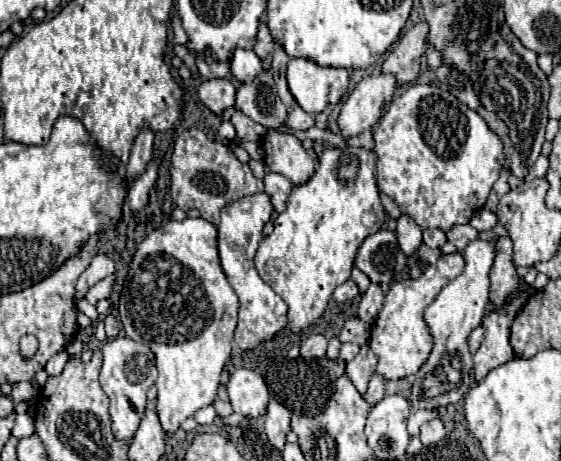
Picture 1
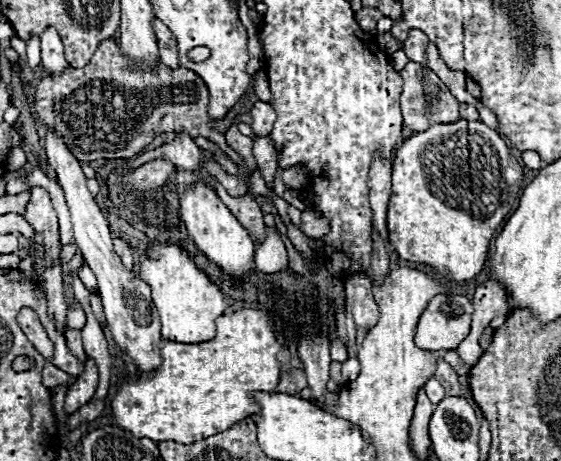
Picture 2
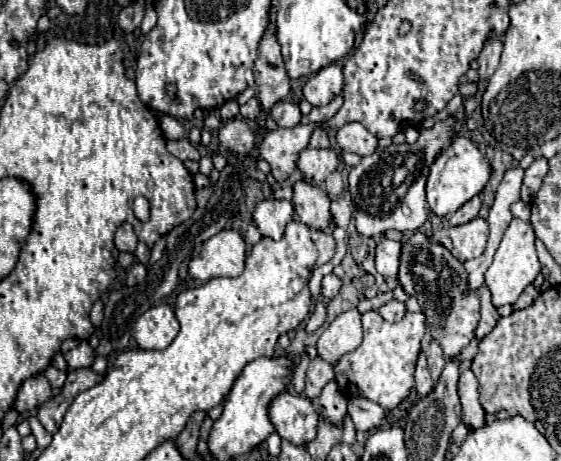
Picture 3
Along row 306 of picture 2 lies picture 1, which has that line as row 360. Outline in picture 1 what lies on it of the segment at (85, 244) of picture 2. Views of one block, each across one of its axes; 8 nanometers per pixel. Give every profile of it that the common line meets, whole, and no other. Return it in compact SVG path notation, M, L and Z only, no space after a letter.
M118 336L102 344L102 356L104 356L104 364L100 370L100 384L110 398L112 432L118 440L132 440L146 408L146 392L158 376L154 354L148 346L134 342L128 336Z

